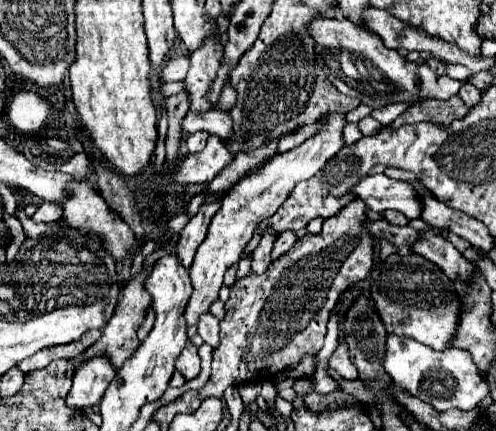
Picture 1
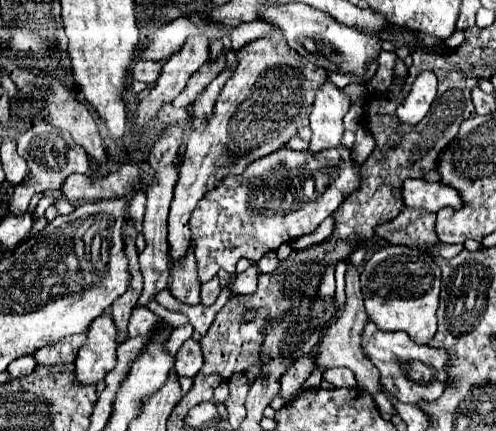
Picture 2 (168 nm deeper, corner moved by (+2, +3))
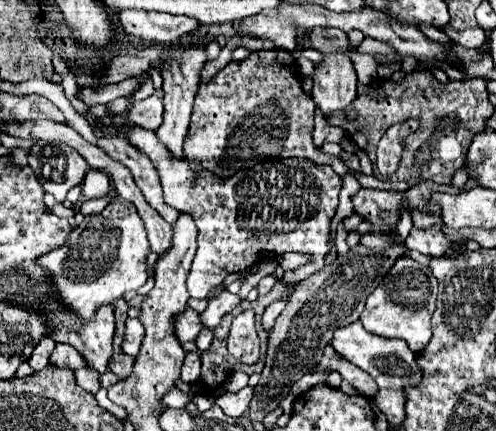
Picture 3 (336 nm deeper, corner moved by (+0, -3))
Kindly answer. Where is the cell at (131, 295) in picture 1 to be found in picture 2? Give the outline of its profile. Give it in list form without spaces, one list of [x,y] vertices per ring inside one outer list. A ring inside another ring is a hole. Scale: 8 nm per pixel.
[[[178,125],[166,127],[162,131],[160,139],[154,143],[150,159],[148,159],[148,163],[152,165],[154,177],[152,177],[150,185],[146,187],[146,213],[144,213],[144,221],[142,221],[146,249],[138,255],[140,257],[140,271],[144,277],[144,291],[142,291],[136,307],[148,305],[168,285],[168,271],[170,271],[168,251],[170,249],[168,249],[168,241],[166,241],[166,229],[168,229],[168,211],[170,211],[170,203],[172,203],[172,191],[174,191],[176,179],[178,179],[178,171],[174,167],[174,161],[176,161],[176,151],[182,147],[182,135],[184,135],[182,127],[178,127]]]

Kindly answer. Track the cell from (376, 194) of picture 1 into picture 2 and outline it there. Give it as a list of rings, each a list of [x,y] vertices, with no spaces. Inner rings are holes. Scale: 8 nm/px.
[[[424,179],[404,181],[402,201],[404,201],[404,207],[418,207],[430,213],[436,213],[442,207],[452,207],[452,209],[462,207],[462,199],[456,189],[440,183],[428,183]]]

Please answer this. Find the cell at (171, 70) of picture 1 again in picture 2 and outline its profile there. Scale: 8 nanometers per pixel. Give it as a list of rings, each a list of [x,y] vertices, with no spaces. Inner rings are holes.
[[[136,61],[130,69],[132,79],[144,81],[144,83],[154,83],[162,75],[164,61]]]

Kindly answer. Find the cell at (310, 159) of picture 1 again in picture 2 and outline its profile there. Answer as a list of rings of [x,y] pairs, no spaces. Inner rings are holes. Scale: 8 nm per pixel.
[[[324,83],[318,93],[310,113],[312,139],[306,153],[320,153],[324,149],[336,147],[344,133],[344,115],[350,109],[350,99],[334,85]]]

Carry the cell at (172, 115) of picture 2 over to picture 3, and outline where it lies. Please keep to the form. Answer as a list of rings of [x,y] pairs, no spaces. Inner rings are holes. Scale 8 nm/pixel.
[[[156,89],[148,99],[134,101],[128,109],[128,115],[126,115],[128,121],[138,127],[156,131],[162,125],[162,113],[164,113],[162,97],[164,97],[162,89]]]

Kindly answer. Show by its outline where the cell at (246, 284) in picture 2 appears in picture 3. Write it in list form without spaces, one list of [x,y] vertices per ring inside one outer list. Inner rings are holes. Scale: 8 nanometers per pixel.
[[[222,291],[222,293],[216,295],[214,299],[210,299],[210,301],[208,301],[208,307],[200,313],[202,325],[208,327],[208,329],[214,329],[214,327],[222,321],[222,317],[224,317],[228,311],[232,311],[238,303],[240,303],[240,297],[238,297],[238,295],[232,295],[232,293],[228,293],[228,291]]]

